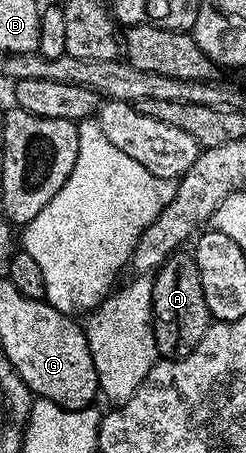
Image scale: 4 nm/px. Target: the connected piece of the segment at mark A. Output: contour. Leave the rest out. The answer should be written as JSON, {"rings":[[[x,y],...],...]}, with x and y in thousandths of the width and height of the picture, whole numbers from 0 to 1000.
{"rings":[[[703,554],[630,600],[618,618],[618,724],[650,792],[736,792],[789,775],[846,733],[854,698],[821,656],[821,611],[805,611],[793,561]]]}

